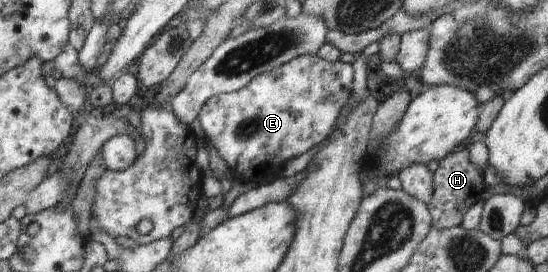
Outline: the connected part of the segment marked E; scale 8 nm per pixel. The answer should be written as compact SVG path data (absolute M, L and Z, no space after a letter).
M301 55L271 72L256 76L238 91L213 95L199 111L198 119L207 144L218 150L220 157L227 163L231 176L237 181L256 181L262 184L279 176L288 160L305 154L326 140L336 128L336 120L348 101L352 82L351 63L327 62L317 55Z

